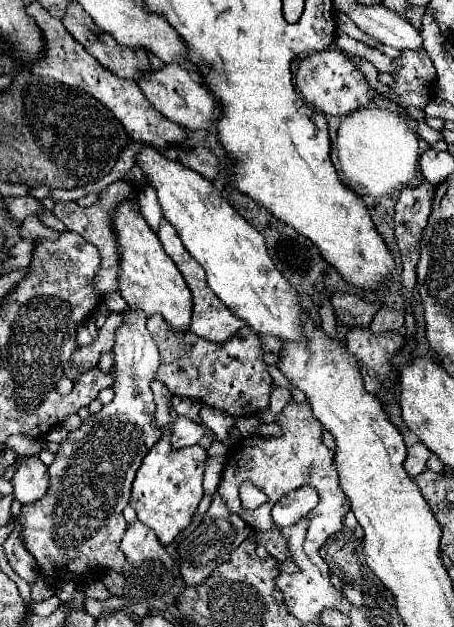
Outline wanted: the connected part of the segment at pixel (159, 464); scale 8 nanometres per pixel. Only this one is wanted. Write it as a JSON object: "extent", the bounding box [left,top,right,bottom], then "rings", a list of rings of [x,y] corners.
{"extent":[131,431,207,545],"rings":[[[171,431],[151,447],[145,455],[141,467],[137,469],[133,481],[131,505],[135,503],[137,519],[149,525],[163,545],[169,545],[181,529],[189,527],[199,501],[203,499],[203,471],[205,471],[207,451],[201,445],[191,445],[185,449],[171,447]]]}

